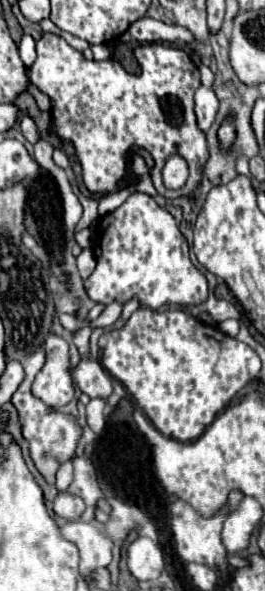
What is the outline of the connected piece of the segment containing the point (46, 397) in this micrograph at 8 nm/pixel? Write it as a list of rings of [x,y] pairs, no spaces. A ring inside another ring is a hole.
[[[51,335],[45,341],[45,365],[33,381],[33,395],[51,407],[63,407],[75,397],[71,379],[69,345],[65,339]]]

